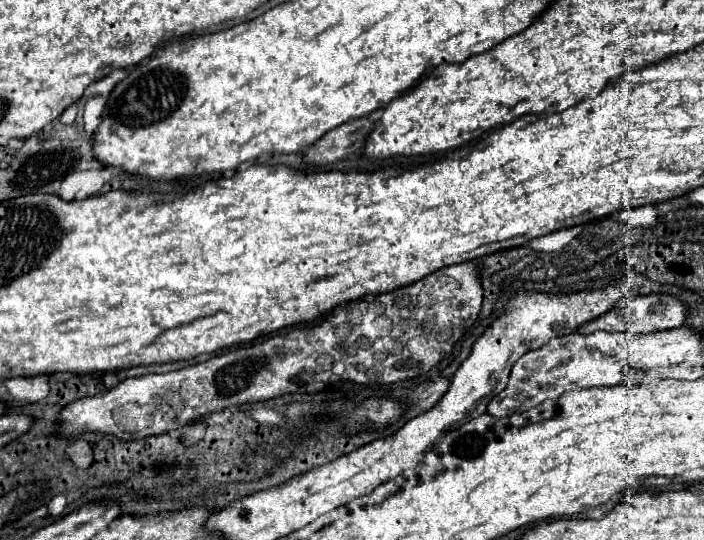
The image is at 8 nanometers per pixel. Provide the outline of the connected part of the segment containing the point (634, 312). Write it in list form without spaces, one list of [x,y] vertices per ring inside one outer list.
[[[642,295],[642,297],[630,299],[624,307],[610,309],[606,315],[582,325],[578,331],[592,333],[602,329],[602,331],[624,331],[630,335],[644,335],[644,333],[656,333],[656,331],[680,327],[684,323],[684,315],[686,315],[686,307],[670,295]]]

